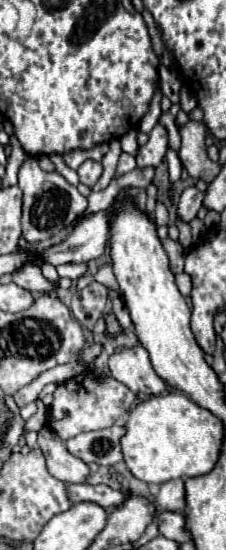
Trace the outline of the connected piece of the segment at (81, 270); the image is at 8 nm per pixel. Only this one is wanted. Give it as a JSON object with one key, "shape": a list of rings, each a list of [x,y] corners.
{"shape":[[[63,264],[63,266],[57,266],[57,272],[61,278],[71,278],[71,280],[79,280],[81,276],[85,276],[87,272],[87,264]]]}

